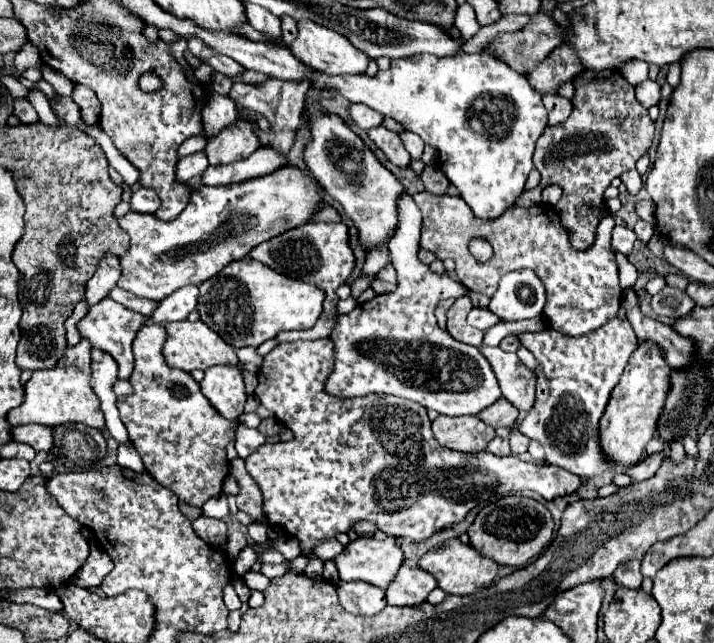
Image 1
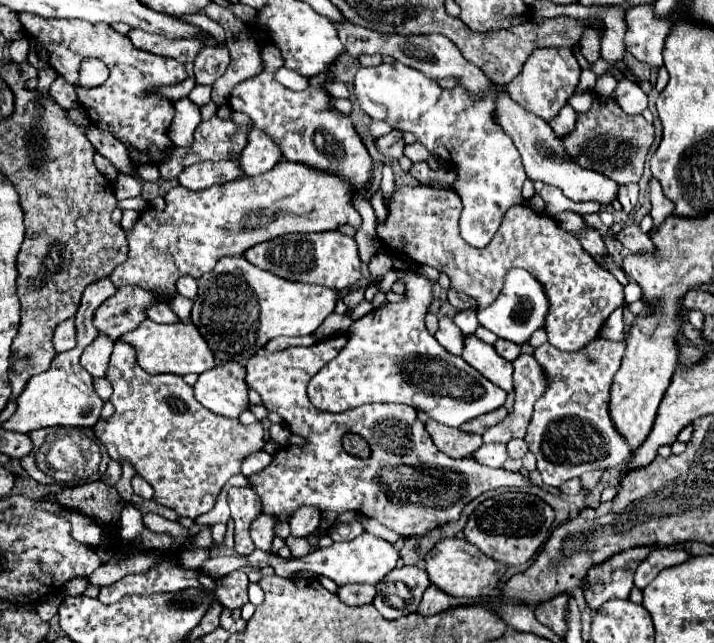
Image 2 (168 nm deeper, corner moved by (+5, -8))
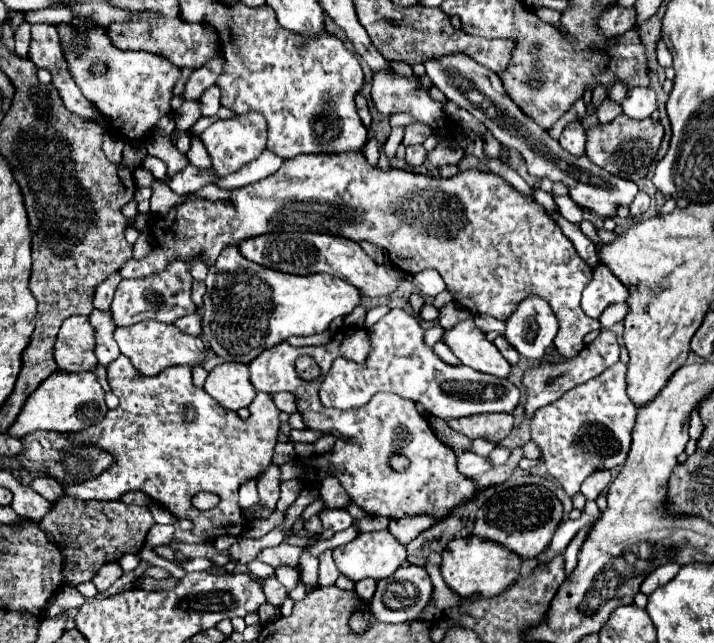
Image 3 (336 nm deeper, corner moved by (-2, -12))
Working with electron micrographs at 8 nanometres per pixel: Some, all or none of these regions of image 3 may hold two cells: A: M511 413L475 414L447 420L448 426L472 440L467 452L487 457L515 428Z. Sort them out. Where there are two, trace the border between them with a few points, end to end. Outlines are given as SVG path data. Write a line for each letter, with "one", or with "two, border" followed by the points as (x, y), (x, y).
A: two, border (472, 440), (482, 437), (491, 440), (496, 445)

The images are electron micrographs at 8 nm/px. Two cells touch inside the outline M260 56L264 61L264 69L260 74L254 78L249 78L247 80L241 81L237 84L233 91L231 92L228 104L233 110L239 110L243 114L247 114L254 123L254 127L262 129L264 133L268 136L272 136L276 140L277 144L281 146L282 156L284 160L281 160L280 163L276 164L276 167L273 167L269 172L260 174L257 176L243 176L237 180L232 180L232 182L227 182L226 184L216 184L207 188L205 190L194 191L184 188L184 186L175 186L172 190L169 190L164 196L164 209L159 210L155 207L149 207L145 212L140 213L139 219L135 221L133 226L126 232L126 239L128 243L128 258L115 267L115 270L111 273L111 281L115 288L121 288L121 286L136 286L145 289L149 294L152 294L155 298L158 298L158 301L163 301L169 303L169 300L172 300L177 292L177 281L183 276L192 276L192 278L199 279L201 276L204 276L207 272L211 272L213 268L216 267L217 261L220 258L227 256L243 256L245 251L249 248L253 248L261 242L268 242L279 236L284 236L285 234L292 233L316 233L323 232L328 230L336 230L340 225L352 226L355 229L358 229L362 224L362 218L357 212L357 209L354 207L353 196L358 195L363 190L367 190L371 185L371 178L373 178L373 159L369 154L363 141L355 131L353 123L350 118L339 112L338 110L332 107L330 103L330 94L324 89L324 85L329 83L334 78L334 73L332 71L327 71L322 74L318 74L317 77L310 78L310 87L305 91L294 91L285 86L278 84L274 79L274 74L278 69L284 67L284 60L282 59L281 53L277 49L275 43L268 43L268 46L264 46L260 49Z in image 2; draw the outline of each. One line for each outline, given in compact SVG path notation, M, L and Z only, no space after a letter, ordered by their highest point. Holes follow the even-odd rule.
M268 43L260 49L260 56L264 61L264 69L254 78L241 81L231 92L228 104L233 110L239 110L247 114L254 123L254 127L262 129L268 136L272 136L277 144L281 146L282 156L289 162L305 164L308 168L329 172L340 176L349 184L352 195L358 195L363 190L367 190L373 178L373 159L369 154L363 141L355 131L350 118L332 107L330 94L324 89L324 85L334 78L332 71L318 74L317 77L310 78L310 87L305 91L294 91L278 84L274 79L274 74L278 69L284 67L284 60L277 49L275 43Z
M284 159L269 172L257 176L243 176L200 191L189 190L181 185L169 190L164 196L163 210L149 207L147 211L140 213L139 219L126 232L128 258L115 267L110 278L115 288L128 285L141 287L158 298L158 301L169 303L178 293L176 285L181 277L192 276L199 279L211 272L220 258L243 256L247 249L285 234L336 230L344 224L355 229L362 224L346 180Z

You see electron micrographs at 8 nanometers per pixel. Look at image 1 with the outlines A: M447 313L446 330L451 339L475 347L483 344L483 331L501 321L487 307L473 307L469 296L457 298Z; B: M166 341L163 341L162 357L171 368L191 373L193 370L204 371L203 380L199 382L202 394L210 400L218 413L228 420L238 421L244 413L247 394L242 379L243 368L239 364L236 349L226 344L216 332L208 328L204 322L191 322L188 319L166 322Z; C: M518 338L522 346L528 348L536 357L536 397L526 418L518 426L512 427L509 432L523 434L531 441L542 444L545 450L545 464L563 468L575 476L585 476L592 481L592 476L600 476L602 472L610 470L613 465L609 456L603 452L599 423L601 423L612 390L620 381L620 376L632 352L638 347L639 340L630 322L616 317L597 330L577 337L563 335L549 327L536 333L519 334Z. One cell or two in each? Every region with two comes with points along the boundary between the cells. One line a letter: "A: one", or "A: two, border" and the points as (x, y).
A: two, border (473, 307), (467, 313), (466, 320), (469, 324), (482, 331)
B: two, border (239, 364), (211, 365), (204, 371)
C: one

